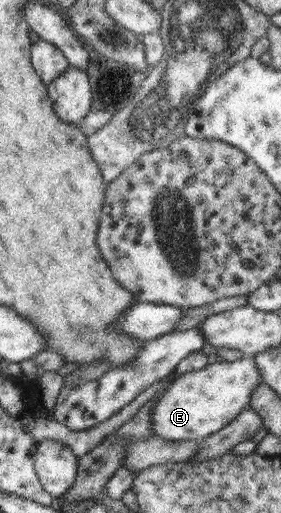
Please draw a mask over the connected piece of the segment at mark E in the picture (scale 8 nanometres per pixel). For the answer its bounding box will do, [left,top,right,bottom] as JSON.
[151,356,264,441]

